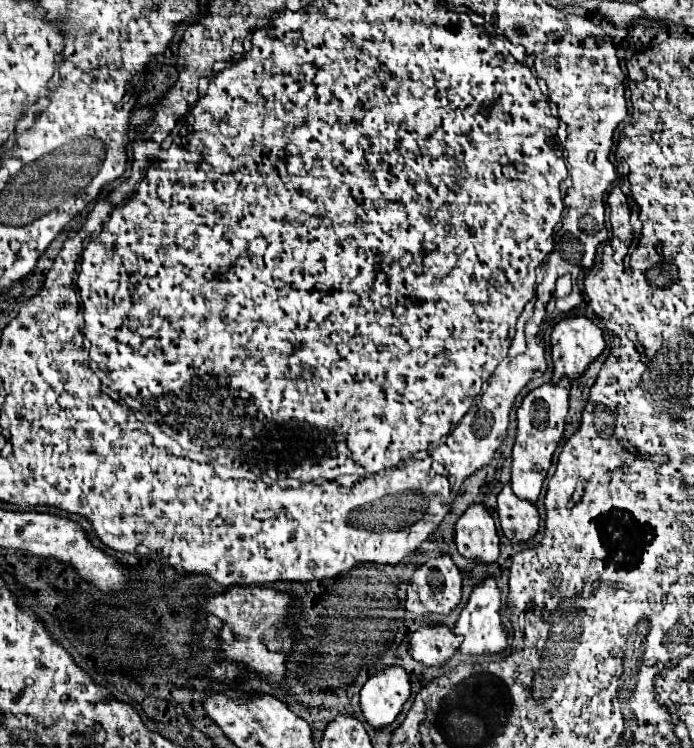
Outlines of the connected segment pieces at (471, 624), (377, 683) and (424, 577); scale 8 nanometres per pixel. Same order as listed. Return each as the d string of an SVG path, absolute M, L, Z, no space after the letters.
M487 575L485 579L481 579L477 585L473 585L473 591L469 595L467 605L461 609L461 615L455 623L455 633L463 635L463 643L461 643L461 651L463 653L499 653L507 647L507 631L503 627L503 615L501 615L501 605L503 605L503 597L501 597L501 589L495 581L493 575Z
M391 665L371 675L361 689L361 709L375 729L395 721L403 703L409 699L411 681L403 667Z
M437 555L431 557L425 565L419 565L409 581L407 587L407 603L405 609L411 611L415 617L423 617L425 613L449 613L461 601L461 587L463 577L457 565L453 563L451 555Z

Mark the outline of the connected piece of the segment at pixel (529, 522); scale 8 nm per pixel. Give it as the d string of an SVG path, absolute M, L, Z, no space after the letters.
M509 483L497 495L497 511L499 511L501 529L505 537L511 541L525 543L539 529L537 507L531 501L517 499Z

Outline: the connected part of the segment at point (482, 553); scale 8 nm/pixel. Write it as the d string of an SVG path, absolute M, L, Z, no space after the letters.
M469 505L455 525L455 543L463 557L481 563L493 563L499 557L499 537L491 511L481 505Z

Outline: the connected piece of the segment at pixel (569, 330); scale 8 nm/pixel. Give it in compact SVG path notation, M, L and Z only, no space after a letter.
M579 313L561 319L551 333L553 381L559 381L561 375L579 377L603 347L603 333L593 319Z

